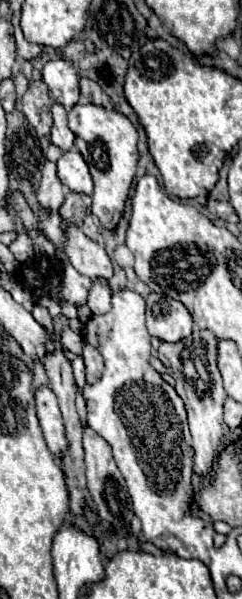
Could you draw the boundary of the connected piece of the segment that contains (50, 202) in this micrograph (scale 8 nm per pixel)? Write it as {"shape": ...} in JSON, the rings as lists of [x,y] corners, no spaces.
{"shape":[[[45,161],[43,179],[37,189],[37,199],[41,209],[57,211],[59,205],[63,203],[63,195],[65,195],[65,187],[57,177],[57,165],[53,161]]]}

